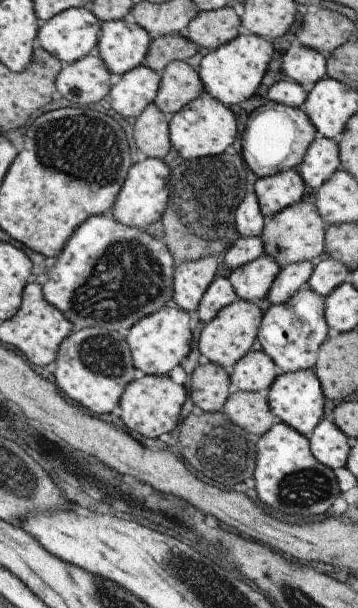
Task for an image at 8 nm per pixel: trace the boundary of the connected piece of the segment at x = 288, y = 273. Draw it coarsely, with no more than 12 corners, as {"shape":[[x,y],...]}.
{"shape":[[311,261],[280,269],[267,294],[287,302],[311,278]]}

